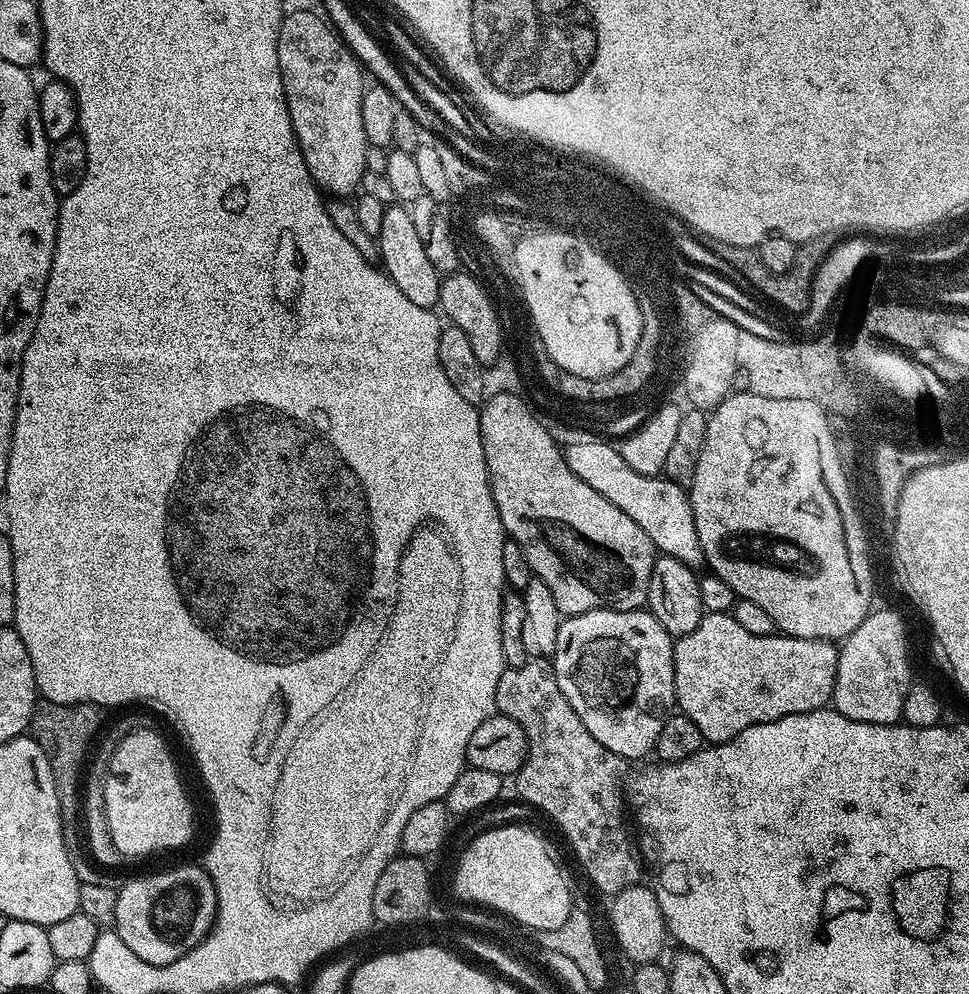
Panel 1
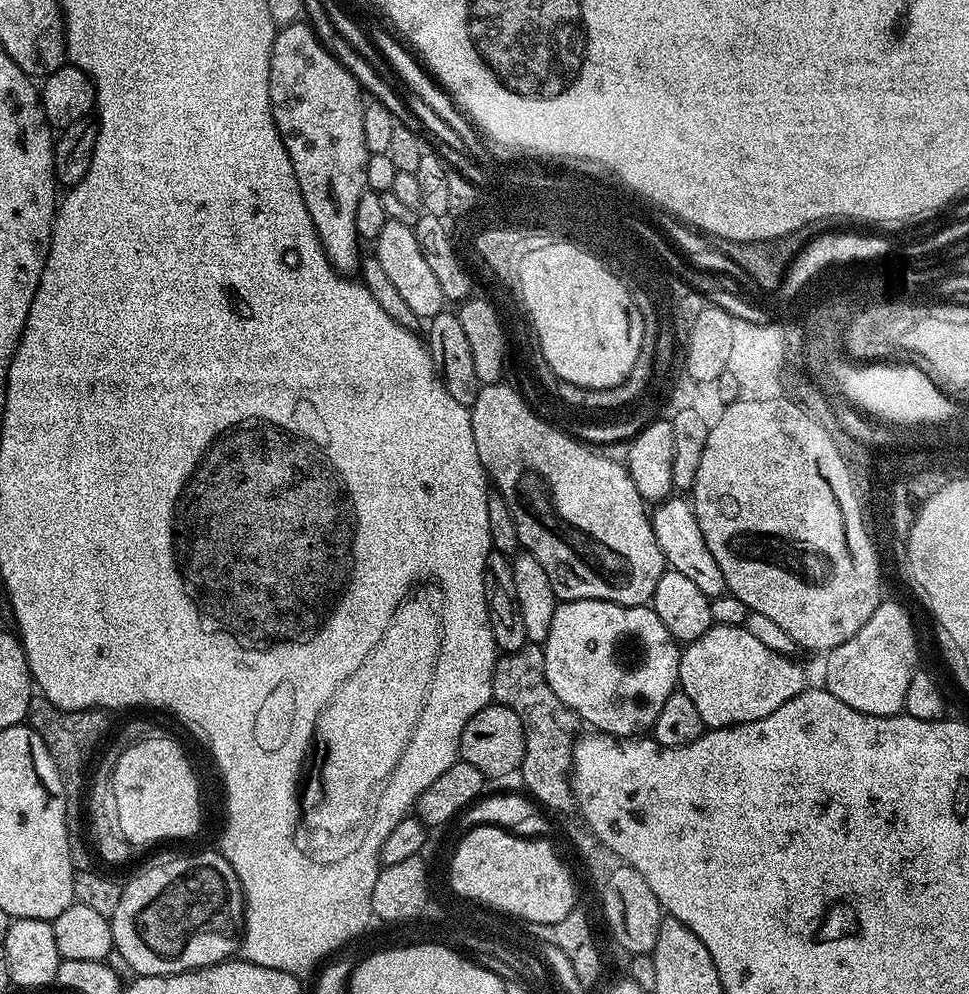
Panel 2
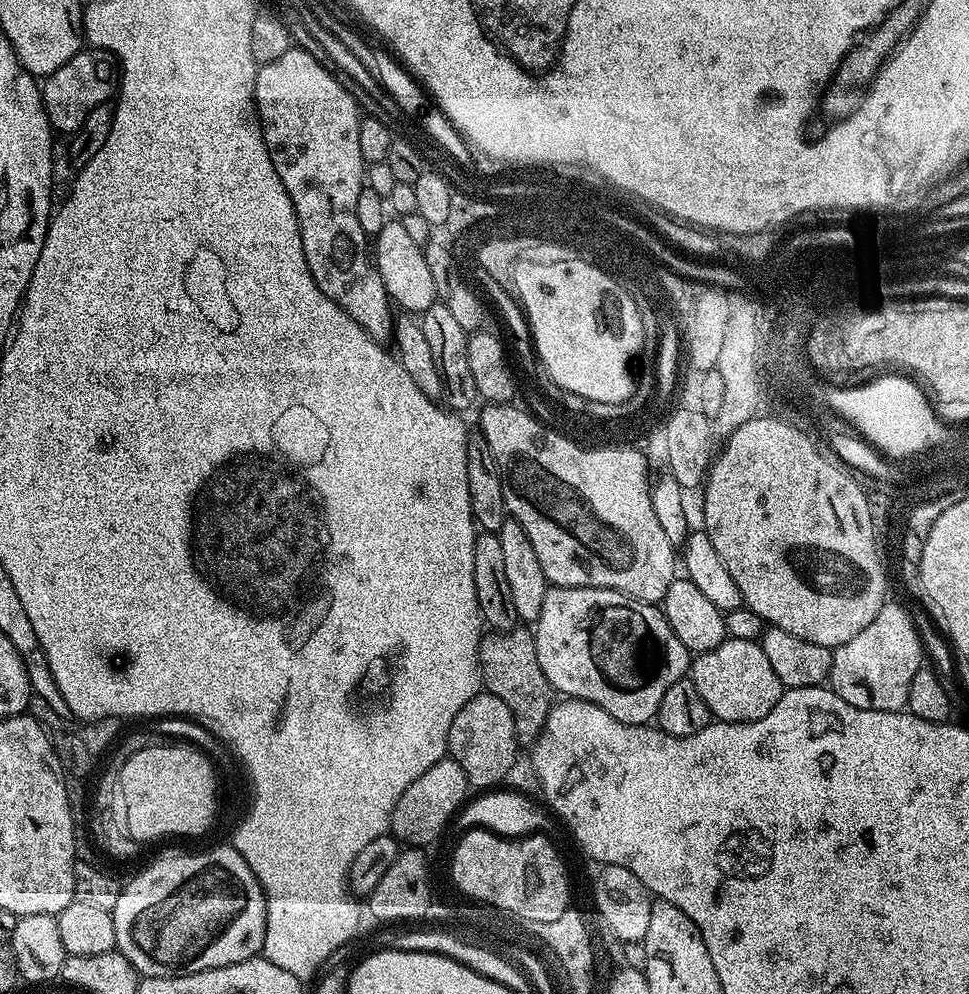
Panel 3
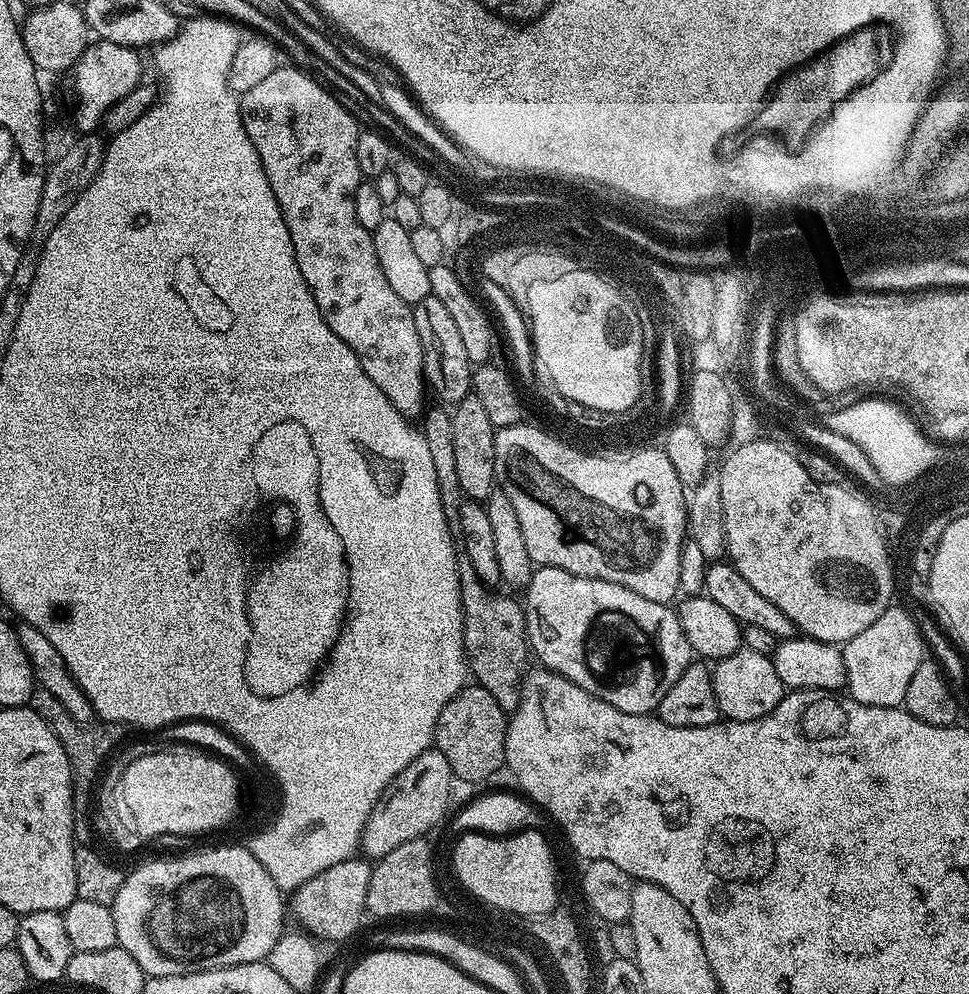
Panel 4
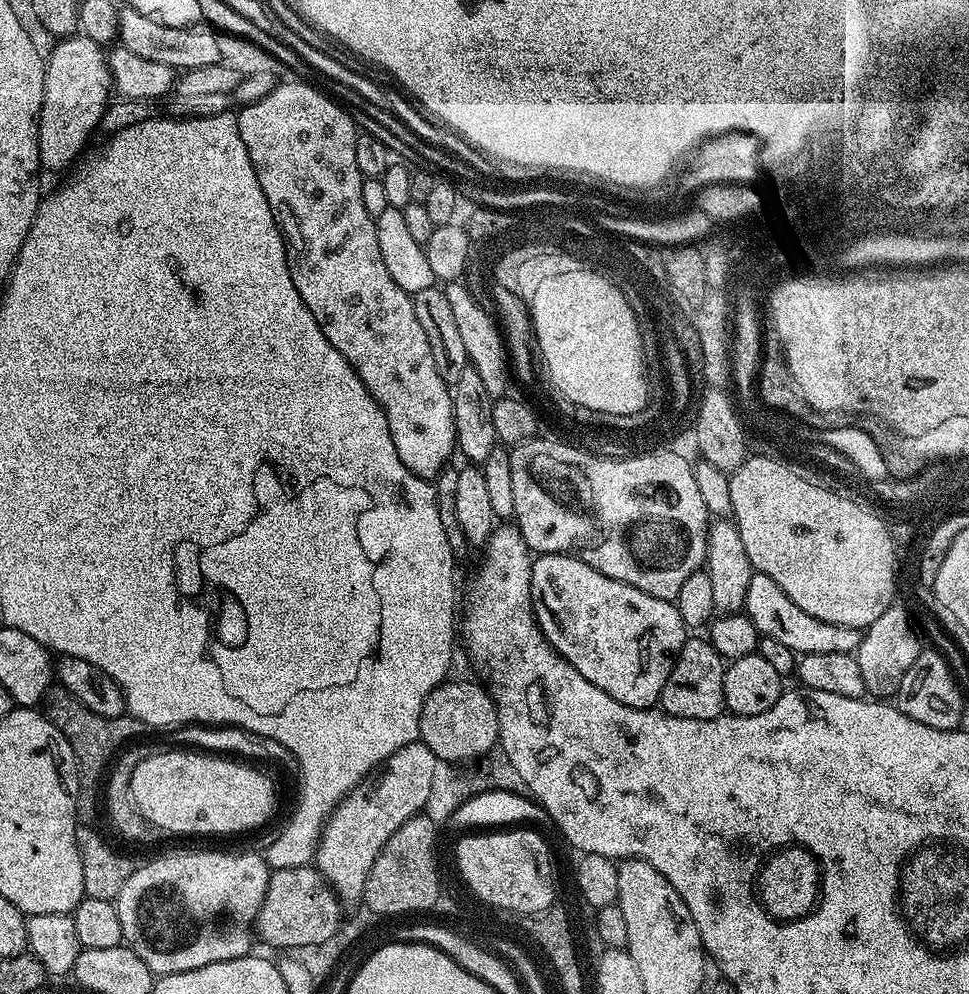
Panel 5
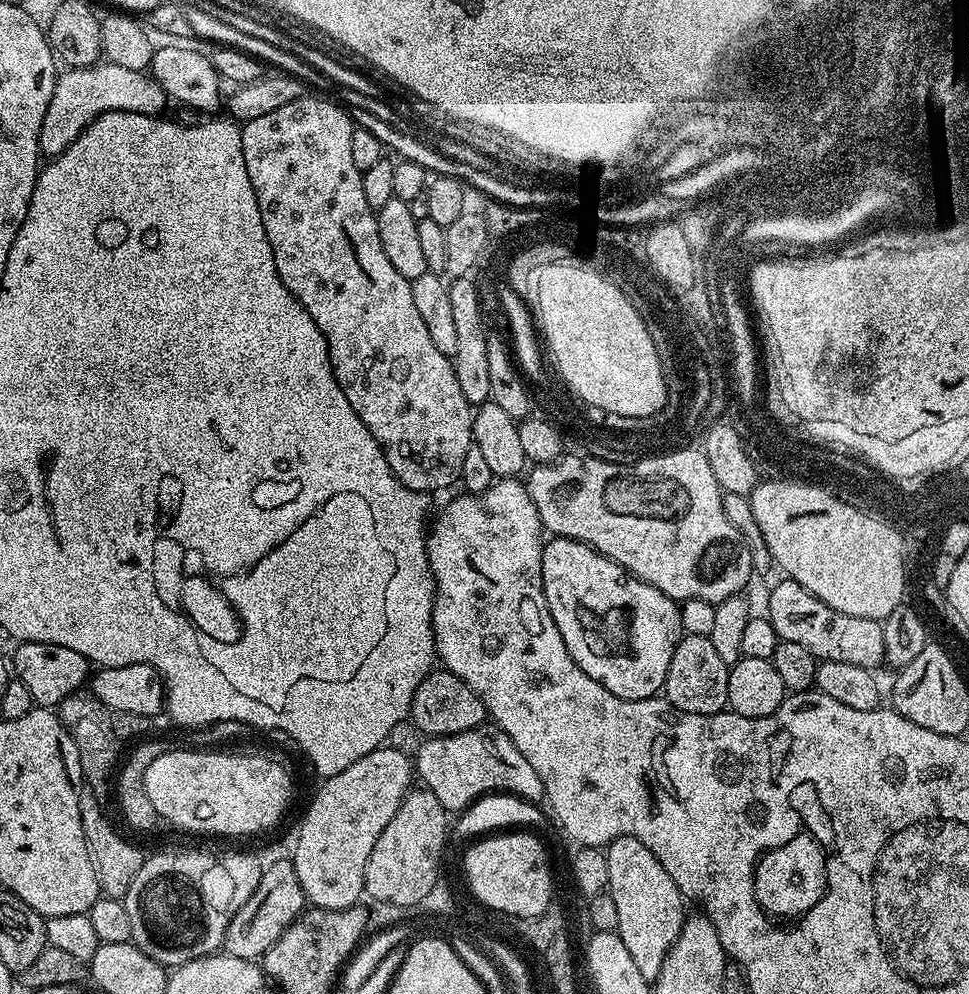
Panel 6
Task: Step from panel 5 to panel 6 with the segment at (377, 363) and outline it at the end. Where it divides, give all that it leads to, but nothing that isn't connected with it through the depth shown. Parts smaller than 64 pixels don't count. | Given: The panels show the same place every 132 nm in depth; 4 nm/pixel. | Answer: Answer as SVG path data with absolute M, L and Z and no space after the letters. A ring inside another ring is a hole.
M305 94L299 100L287 102L268 114L247 121L240 128L242 154L246 158L246 174L250 174L250 182L258 198L258 210L262 214L262 226L266 226L266 238L274 254L274 266L278 270L278 278L282 278L286 290L290 290L290 294L303 306L306 314L314 318L318 330L326 338L332 373L342 394L346 394L346 402L350 402L354 414L362 418L366 430L370 430L370 434L378 442L392 473L410 491L433 494L432 492L438 491L439 488L448 488L452 483L460 480L462 462L466 462L466 450L470 450L472 445L474 408L466 402L462 390L458 387L453 361L446 354L442 354L438 346L434 346L429 332L426 331L422 317L414 306L412 281L402 278L402 274L398 274L398 270L390 266L390 258L386 258L386 250L382 250L382 238L378 238L376 212L370 206L370 202L366 202L366 193L362 190L362 173L358 170L358 166L354 166L354 158L350 151L350 134L354 127L352 117L339 103L336 104Z

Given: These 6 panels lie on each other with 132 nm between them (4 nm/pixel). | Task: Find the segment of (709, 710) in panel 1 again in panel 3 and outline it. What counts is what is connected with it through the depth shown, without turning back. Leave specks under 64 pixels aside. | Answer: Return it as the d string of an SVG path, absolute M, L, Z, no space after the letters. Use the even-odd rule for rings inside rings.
M725 639L714 650L701 652L691 661L690 678L702 694L702 702L717 721L725 724L745 724L766 718L786 691L778 682L778 674L770 667L766 654L754 640Z

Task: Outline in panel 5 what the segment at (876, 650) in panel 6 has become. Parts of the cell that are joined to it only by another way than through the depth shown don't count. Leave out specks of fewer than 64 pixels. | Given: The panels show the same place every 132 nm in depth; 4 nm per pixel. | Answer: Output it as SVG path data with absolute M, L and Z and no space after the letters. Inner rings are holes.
M753 571L750 586L746 586L746 602L743 611L754 622L761 636L774 638L774 642L782 642L782 646L790 646L790 650L797 654L842 654L855 653L860 644L861 629L850 626L834 626L830 622L822 622L806 610L794 606L790 598L765 572Z

